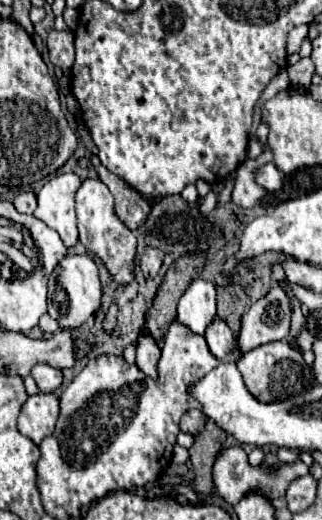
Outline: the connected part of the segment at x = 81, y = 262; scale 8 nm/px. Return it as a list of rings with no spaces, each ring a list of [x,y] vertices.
[[[67,255],[49,279],[49,315],[61,329],[79,329],[101,305],[99,269],[87,255]]]

